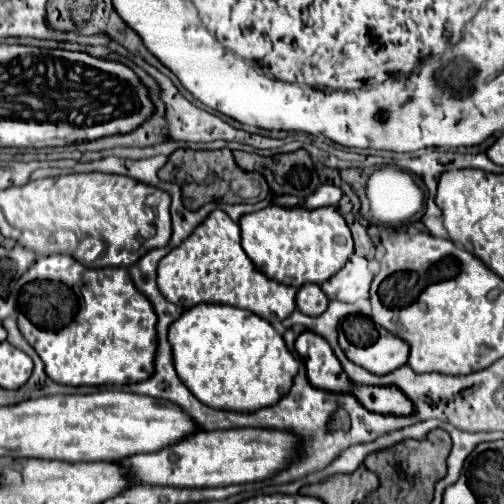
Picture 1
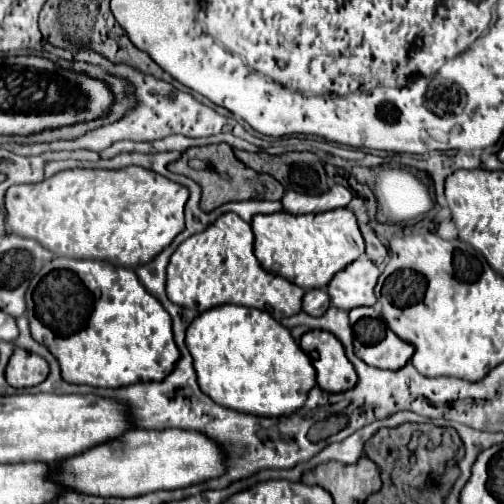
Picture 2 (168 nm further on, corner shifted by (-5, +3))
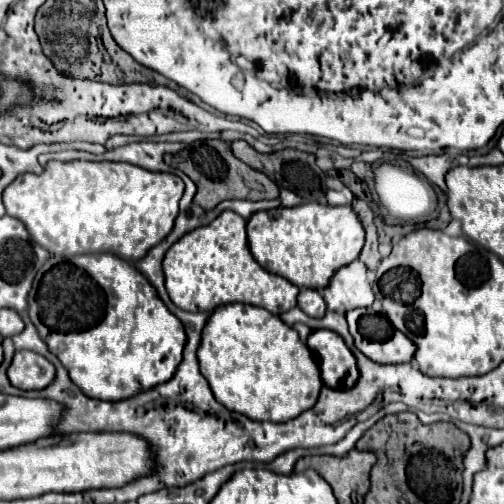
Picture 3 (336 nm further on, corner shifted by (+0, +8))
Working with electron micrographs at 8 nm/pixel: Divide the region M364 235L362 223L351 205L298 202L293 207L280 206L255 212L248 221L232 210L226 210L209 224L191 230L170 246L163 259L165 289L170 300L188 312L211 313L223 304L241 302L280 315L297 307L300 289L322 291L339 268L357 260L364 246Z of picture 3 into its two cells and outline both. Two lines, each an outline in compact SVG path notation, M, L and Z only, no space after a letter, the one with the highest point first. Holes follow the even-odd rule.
M298 202L293 207L280 206L255 212L247 221L250 253L268 272L298 286L298 289L322 291L339 268L359 257L365 230L351 205Z
M226 210L209 224L184 234L163 259L165 289L170 300L181 310L211 313L218 306L241 302L259 306L280 315L297 307L298 286L268 272L256 262L247 237L247 220Z

